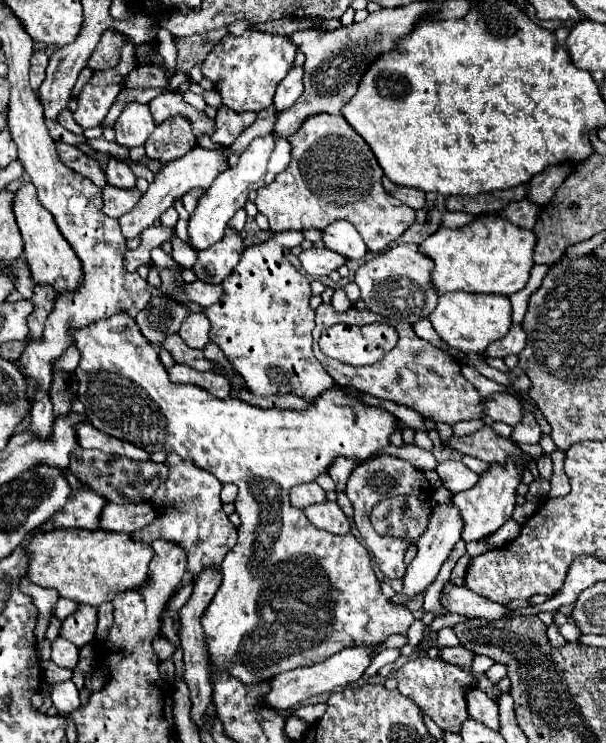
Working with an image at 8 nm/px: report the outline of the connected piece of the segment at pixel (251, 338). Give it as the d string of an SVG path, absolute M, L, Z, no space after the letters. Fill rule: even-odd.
M278 232L264 244L250 246L242 252L240 264L228 280L224 280L224 294L220 302L204 308L204 316L210 320L210 342L216 344L234 370L246 380L246 386L256 396L272 396L272 394L296 394L304 400L314 400L320 392L334 386L332 376L324 370L324 366L316 360L312 352L312 328L314 328L314 310L308 306L312 296L310 282L304 274L300 274L284 256L284 248L300 246L304 240L302 232Z

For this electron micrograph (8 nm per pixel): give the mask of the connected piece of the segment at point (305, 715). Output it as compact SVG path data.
M304 704L304 706L298 706L294 710L294 714L298 718L306 720L308 724L316 724L322 718L324 712L326 712L326 704Z

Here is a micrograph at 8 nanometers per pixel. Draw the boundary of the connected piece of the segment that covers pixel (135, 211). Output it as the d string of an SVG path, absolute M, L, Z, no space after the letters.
M222 144L216 146L216 148L212 148L212 150L202 148L202 146L196 146L196 148L192 148L188 154L184 154L182 158L170 160L170 162L154 176L154 182L150 184L148 192L138 200L138 204L136 204L130 212L126 212L124 216L118 218L120 228L122 228L122 234L124 234L126 238L134 238L134 236L142 234L142 230L146 230L148 226L152 226L154 220L158 220L160 214L174 204L174 198L184 196L184 194L186 194L188 190L192 190L192 188L204 188L204 190L208 190L210 184L216 180L216 176L228 168L226 150L228 150L228 148L222 146Z

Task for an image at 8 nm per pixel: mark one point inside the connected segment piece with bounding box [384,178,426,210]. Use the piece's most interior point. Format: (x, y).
(414, 198)

